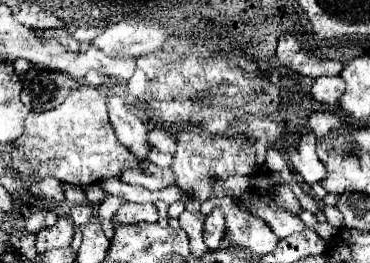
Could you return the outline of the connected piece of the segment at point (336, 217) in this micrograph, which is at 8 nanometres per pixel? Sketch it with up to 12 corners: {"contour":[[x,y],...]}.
{"contour":[[324,206],[326,222],[342,228],[342,214],[334,206]]}

